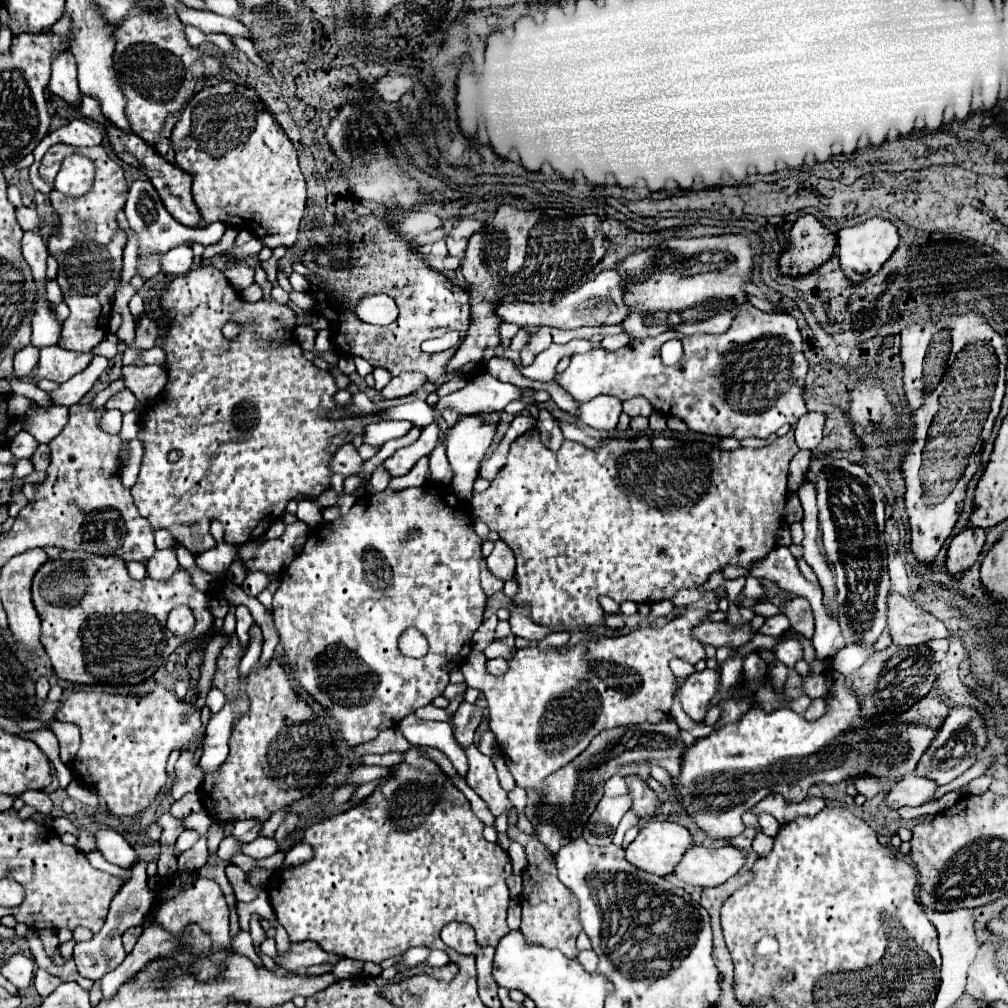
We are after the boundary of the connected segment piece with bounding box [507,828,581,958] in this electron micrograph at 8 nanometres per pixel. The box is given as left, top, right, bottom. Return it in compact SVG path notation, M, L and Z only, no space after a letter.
M517 828L507 830L509 838L519 842L527 852L527 868L523 870L523 894L521 894L521 906L523 906L523 920L521 920L521 934L525 936L527 944L539 944L547 948L557 948L569 958L577 958L579 950L575 948L575 938L581 932L579 926L579 906L567 886L561 884L557 878L557 868L553 862L553 854L537 842L537 838L527 836L519 832Z

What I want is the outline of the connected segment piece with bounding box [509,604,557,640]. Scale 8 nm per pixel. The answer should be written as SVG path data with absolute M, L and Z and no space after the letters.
M515 604L515 606L511 608L509 624L511 624L511 632L513 632L515 636L525 638L525 640L543 640L545 636L549 636L551 632L557 630L555 626L535 624L535 622L531 620L529 608L527 608L527 606L519 606L519 604Z

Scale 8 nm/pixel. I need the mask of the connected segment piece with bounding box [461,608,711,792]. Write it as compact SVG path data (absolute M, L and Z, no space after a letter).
M693 608L661 628L641 626L625 636L579 632L571 636L567 646L557 650L541 652L539 648L523 648L509 660L509 672L503 676L487 673L487 659L483 653L475 653L480 651L473 649L461 664L461 672L467 686L485 692L489 704L489 726L497 738L499 752L505 756L505 764L515 778L515 784L525 790L539 792L545 786L545 778L579 756L589 746L591 738L597 736L597 732L619 727L620 724L657 724L669 718L673 706L673 672L669 670L669 662L673 658L681 658L697 664L701 658L706 658L693 628L699 626L709 614L711 612L703 608Z

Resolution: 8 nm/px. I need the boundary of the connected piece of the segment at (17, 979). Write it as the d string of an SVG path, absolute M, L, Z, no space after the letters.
M15 954L9 960L3 962L1 966L1 974L13 982L19 990L27 990L31 980L33 980L33 970L35 970L35 962L23 954Z

